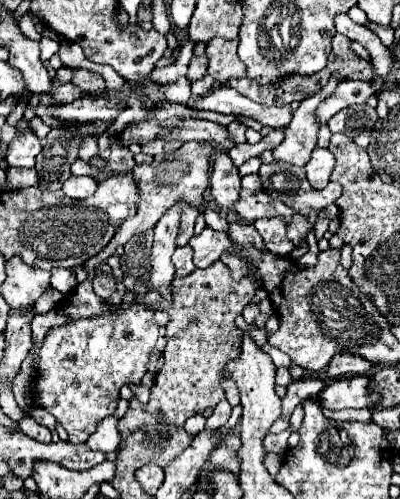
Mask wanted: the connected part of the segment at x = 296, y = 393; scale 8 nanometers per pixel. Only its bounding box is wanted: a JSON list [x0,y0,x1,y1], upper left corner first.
[278,378,326,432]

